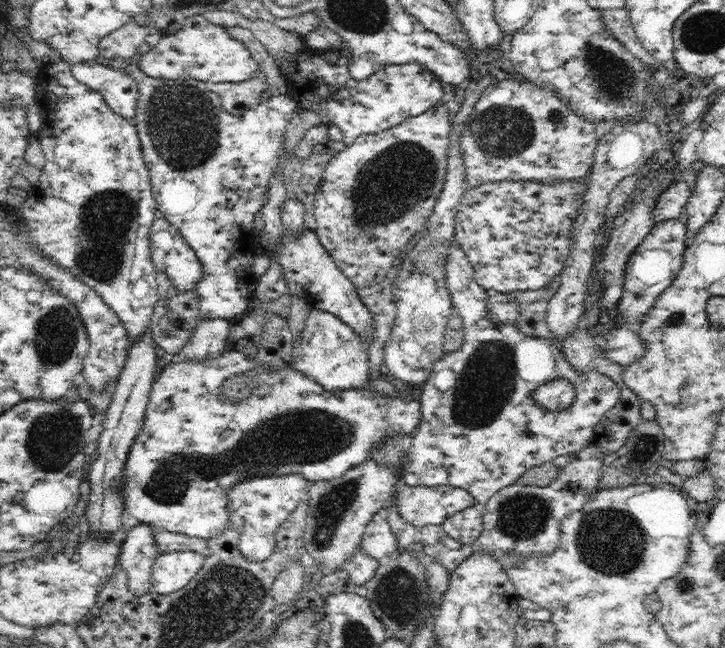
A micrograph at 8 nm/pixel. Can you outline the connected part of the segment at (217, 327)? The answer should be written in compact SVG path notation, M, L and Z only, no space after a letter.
M202 318L192 334L192 338L182 346L174 358L178 361L204 360L216 358L227 348L228 335L231 331L229 319Z

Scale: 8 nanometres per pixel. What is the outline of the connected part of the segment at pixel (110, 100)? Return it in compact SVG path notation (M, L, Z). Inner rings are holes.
M86 61L73 64L71 73L76 80L96 90L115 114L122 116L124 120L134 120L139 89L128 70L118 70L96 61Z

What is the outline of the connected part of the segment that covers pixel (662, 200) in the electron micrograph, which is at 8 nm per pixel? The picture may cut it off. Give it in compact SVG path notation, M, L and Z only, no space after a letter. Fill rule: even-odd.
M682 179L672 182L656 200L652 217L654 224L670 219L677 219L685 209L688 198L690 198L690 188Z

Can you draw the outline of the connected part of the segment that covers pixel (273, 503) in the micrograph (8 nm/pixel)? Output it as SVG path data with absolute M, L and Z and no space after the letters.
M272 474L272 476L252 476L234 484L228 492L230 525L240 531L238 548L248 561L266 560L275 547L276 529L284 524L301 501L309 500L312 482L301 474Z

